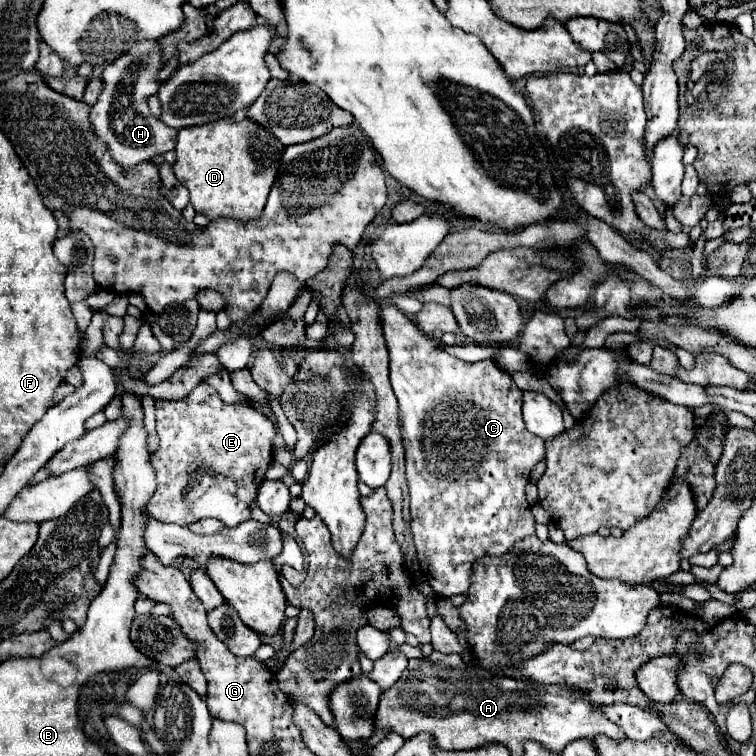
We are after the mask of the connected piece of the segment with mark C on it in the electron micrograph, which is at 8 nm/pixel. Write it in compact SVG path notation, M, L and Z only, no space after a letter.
M384 306L380 318L390 352L390 384L398 398L406 450L413 542L425 580L438 596L450 598L468 592L474 560L506 554L516 540L534 534L536 522L526 502L524 486L530 470L544 460L544 440L526 430L520 412L522 392L492 358L470 364L450 356L438 340L424 336L396 306Z

